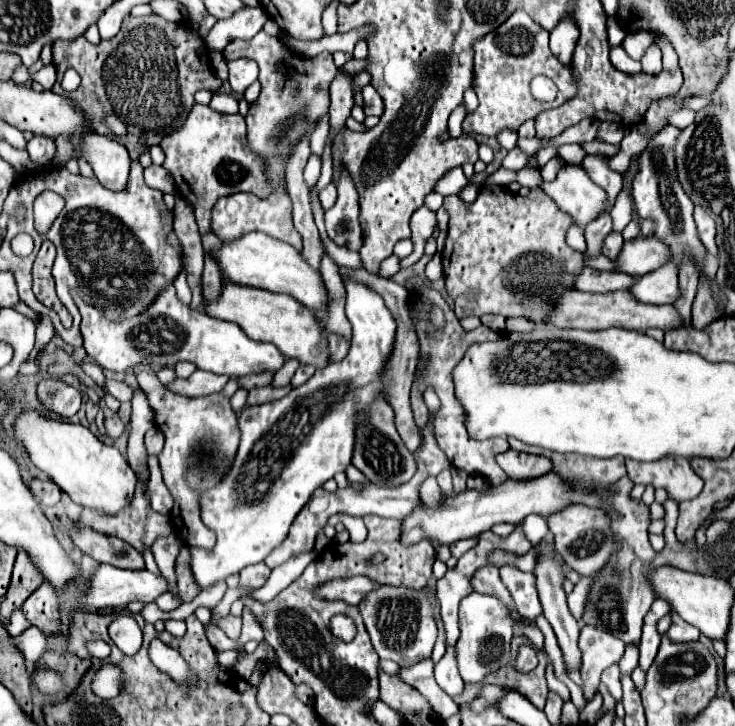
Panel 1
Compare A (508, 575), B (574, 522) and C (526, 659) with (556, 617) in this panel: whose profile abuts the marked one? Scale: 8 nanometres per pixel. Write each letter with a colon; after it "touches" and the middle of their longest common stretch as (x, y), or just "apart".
A: touches (537, 593)
B: touches (558, 556)
C: apart

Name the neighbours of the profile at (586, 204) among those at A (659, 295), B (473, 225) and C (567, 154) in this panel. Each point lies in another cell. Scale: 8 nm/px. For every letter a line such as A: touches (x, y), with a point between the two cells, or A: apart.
A: apart
B: touches (556, 204)
C: touches (571, 162)

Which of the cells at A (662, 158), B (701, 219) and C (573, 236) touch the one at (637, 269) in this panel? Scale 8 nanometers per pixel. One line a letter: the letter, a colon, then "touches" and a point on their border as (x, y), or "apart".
A: touches (666, 243)
B: apart
C: apart

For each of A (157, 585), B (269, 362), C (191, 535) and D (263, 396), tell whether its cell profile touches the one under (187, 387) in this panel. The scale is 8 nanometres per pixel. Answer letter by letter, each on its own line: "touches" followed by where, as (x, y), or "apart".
A: apart
B: touches (213, 372)
C: touches (194, 396)
D: apart

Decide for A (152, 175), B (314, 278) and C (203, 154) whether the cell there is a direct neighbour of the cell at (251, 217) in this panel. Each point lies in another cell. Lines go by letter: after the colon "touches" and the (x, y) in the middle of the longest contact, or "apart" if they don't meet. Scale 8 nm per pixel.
A: apart
B: touches (265, 234)
C: touches (232, 194)

